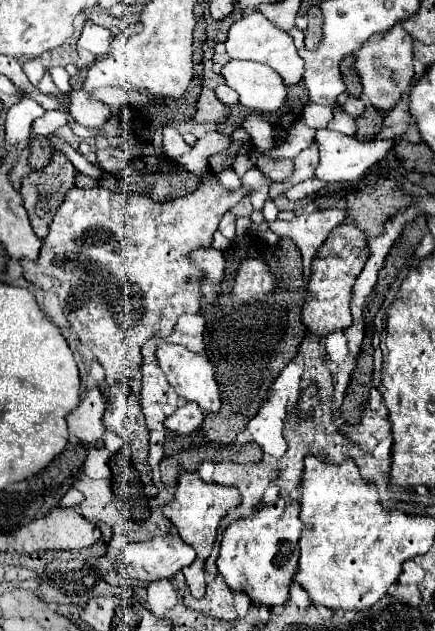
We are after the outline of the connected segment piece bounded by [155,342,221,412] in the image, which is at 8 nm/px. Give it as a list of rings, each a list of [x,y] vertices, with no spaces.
[[[159,344],[157,348],[157,362],[161,366],[161,370],[165,372],[169,384],[175,388],[175,392],[179,396],[183,396],[185,400],[191,400],[191,402],[197,402],[205,412],[217,412],[221,402],[219,402],[219,388],[217,388],[217,382],[215,382],[215,376],[213,376],[213,368],[211,368],[211,362],[205,354],[199,354],[199,352],[191,352],[189,348],[185,346],[179,346],[179,344]]]

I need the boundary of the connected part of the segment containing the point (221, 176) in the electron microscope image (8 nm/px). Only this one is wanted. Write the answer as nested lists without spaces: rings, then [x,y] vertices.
[[[227,168],[227,170],[219,172],[219,174],[217,174],[217,180],[219,180],[225,188],[229,188],[229,190],[233,190],[233,188],[239,188],[239,186],[241,186],[241,182],[239,182],[237,174],[233,172],[233,168]]]

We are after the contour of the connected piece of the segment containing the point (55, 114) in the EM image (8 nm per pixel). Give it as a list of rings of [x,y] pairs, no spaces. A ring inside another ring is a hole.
[[[47,110],[41,118],[37,118],[33,122],[33,134],[39,134],[39,136],[47,136],[47,134],[53,134],[57,128],[65,126],[67,124],[67,112],[63,110]]]

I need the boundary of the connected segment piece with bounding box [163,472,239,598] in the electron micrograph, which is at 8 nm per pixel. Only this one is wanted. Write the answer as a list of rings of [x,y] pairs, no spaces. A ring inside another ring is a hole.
[[[181,472],[177,486],[175,486],[175,496],[169,504],[163,506],[165,518],[171,520],[171,524],[177,528],[179,536],[183,542],[191,544],[197,552],[197,558],[193,564],[183,568],[183,574],[187,578],[187,586],[191,590],[193,598],[203,598],[205,596],[205,560],[211,554],[213,542],[217,538],[217,526],[221,518],[227,514],[229,508],[239,504],[239,490],[235,486],[221,486],[221,484],[209,484],[199,478],[197,472]]]

